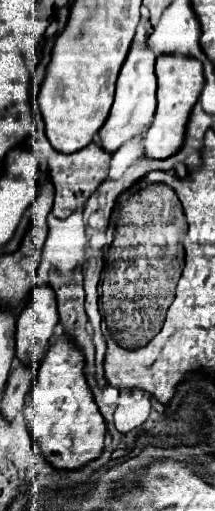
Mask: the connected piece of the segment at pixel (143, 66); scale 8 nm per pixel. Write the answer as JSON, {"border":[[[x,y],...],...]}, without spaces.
{"border":[[[148,42],[132,44],[126,62],[120,70],[116,84],[116,98],[108,120],[100,128],[100,144],[108,152],[116,152],[126,140],[136,136],[144,126],[150,124],[156,110],[156,74],[154,74],[154,52]]]}

